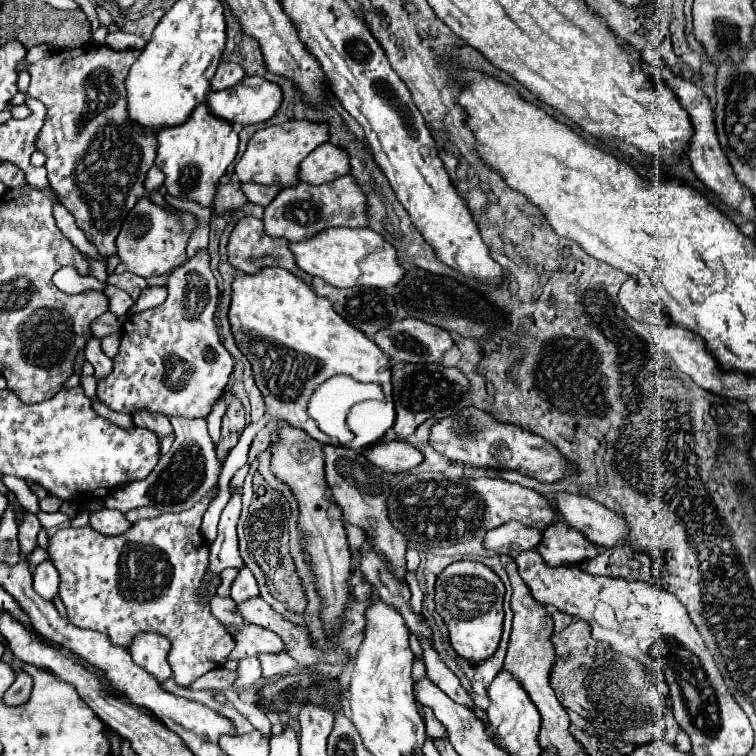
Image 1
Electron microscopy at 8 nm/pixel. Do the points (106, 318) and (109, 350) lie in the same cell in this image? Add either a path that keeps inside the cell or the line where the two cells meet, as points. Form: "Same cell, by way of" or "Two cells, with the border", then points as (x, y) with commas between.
Two cells, with the border (101, 341), (110, 334), (120, 332)

